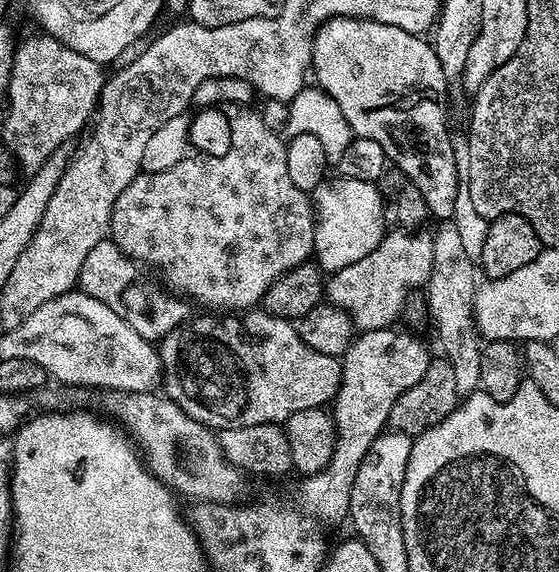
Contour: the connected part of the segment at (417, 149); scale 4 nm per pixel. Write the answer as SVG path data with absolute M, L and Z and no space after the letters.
M338 17L328 19L327 22L317 30L313 37L313 59L311 62L311 75L316 86L329 94L346 118L347 125L350 126L352 134L358 139L370 139L379 141L385 150L385 158L390 164L393 163L398 168L400 174L407 176L415 185L419 185L419 193L423 193L423 201L427 201L430 212L437 217L445 217L449 210L457 203L457 159L453 156L453 143L449 140L449 127L445 124L445 102L448 101L450 80L446 79L443 73L443 65L439 65L439 57L435 53L432 42L428 38L407 33L407 29L399 29L395 25L380 23L374 19L359 19L356 17Z

